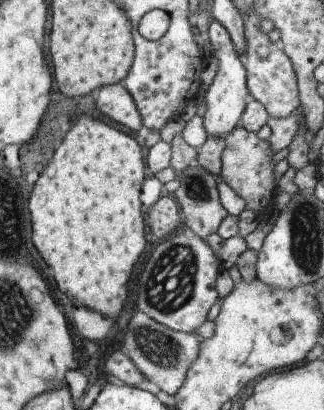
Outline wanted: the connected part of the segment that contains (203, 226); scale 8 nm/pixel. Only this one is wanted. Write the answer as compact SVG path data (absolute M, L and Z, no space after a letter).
M196 162L178 173L179 187L174 196L179 206L182 227L188 227L196 237L204 239L217 232L219 222L227 215L217 193L217 182L211 172Z

